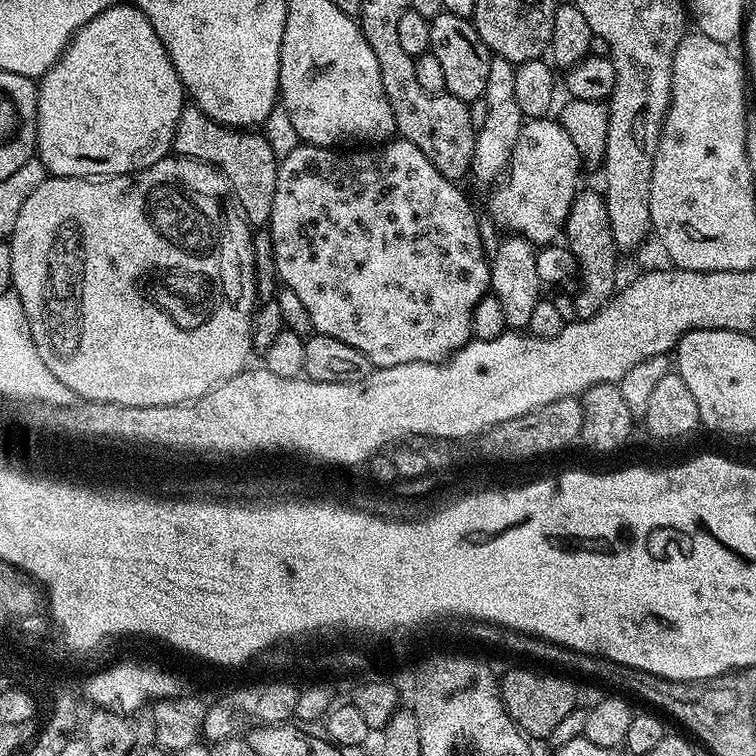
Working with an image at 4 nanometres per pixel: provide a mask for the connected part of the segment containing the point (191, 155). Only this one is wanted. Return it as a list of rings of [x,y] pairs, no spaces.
[[[185,106],[176,127],[171,151],[189,160],[203,160],[206,164],[214,165],[228,179],[244,219],[253,229],[263,228],[271,221],[278,159],[265,135],[256,130],[227,128],[225,124],[211,120],[201,108]]]

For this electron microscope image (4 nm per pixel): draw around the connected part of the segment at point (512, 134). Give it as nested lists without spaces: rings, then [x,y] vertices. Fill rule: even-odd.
[[[493,56],[490,62],[490,74],[486,77],[486,90],[482,97],[486,102],[486,123],[476,129],[476,145],[470,173],[470,180],[480,188],[491,189],[507,173],[508,165],[512,163],[514,146],[526,123],[526,117],[518,107],[514,91],[515,73],[515,64],[502,59],[501,56]]]

